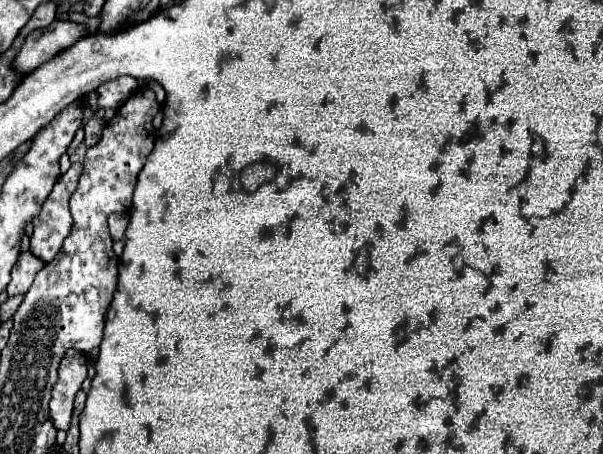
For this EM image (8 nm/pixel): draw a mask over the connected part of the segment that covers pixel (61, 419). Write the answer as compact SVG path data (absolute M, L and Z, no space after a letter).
M68 350L58 368L58 382L52 386L50 416L56 430L68 430L74 396L86 380L86 354L78 350Z

